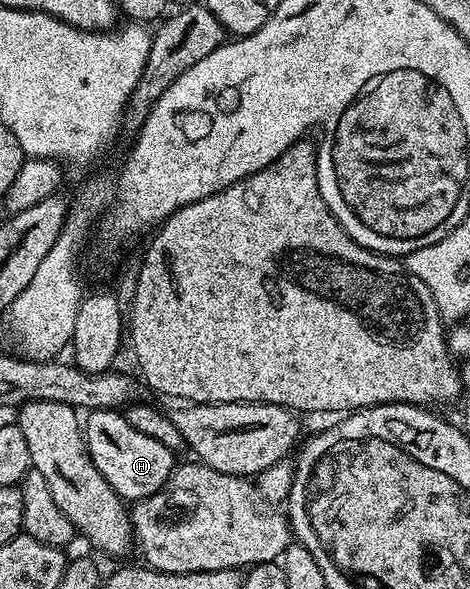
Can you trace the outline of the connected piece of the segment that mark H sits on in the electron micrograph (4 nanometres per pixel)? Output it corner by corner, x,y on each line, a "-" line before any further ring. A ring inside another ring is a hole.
93,409
87,417
82,428
90,459
94,467
102,471
102,479
106,479
106,483
110,483
110,487
114,487
114,491
125,502
143,501
157,493
172,478
172,470
178,464
177,454
158,443
158,439
150,439
150,435
134,431
123,412
115,409

